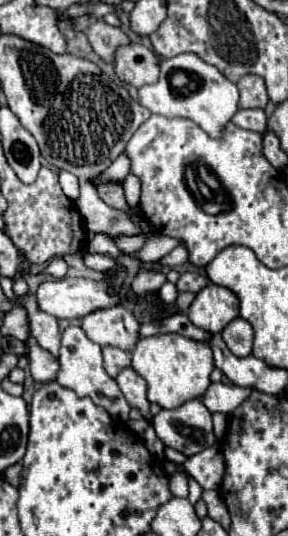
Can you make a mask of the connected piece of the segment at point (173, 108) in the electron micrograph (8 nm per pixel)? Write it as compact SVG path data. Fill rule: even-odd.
M178 54L160 60L160 78L154 84L138 88L140 104L152 114L166 118L188 118L196 122L208 136L222 136L222 128L238 110L238 88L218 68L202 62L196 54Z

